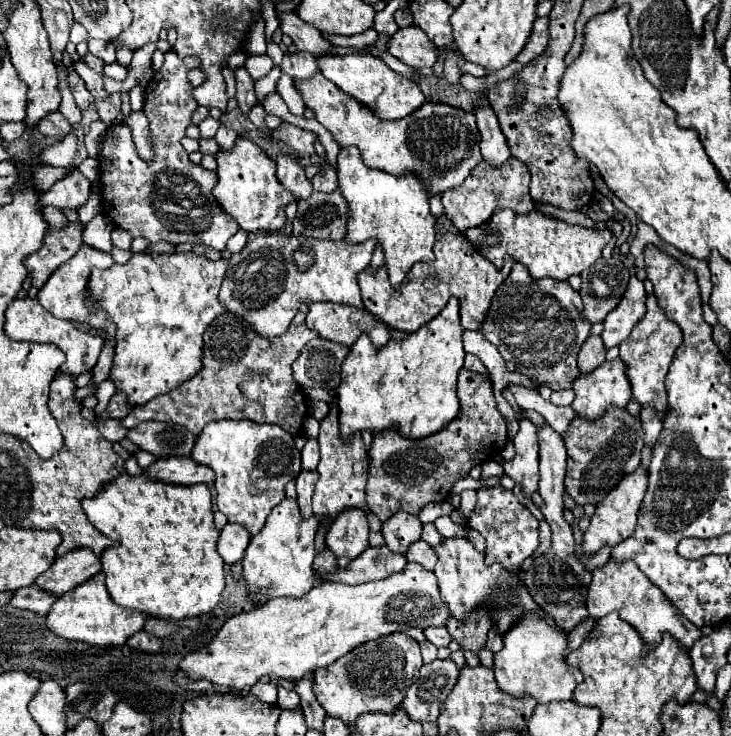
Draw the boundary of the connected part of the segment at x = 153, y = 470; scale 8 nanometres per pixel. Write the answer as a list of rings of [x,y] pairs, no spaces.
[[[190,457],[158,459],[144,473],[148,479],[168,485],[196,485],[196,483],[210,485],[214,481],[214,471],[206,465],[198,465]]]

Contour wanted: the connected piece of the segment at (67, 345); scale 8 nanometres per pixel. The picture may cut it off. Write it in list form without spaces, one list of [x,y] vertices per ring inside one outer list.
[[[16,299],[8,305],[6,309],[6,323],[4,323],[4,333],[10,339],[18,339],[18,341],[34,341],[34,343],[54,343],[56,347],[60,347],[66,353],[66,361],[60,369],[60,373],[66,375],[82,375],[86,371],[90,371],[96,365],[96,359],[100,355],[100,349],[104,345],[102,337],[94,337],[90,333],[82,333],[78,331],[70,321],[58,319],[52,313],[48,313],[38,299]]]

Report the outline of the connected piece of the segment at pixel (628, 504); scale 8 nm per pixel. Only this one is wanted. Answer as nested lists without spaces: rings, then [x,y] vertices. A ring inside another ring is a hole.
[[[638,467],[638,471],[634,471],[630,477],[626,477],[626,481],[622,481],[622,485],[618,485],[618,489],[614,489],[614,493],[608,493],[602,499],[602,503],[596,507],[596,513],[590,519],[590,527],[584,533],[582,547],[584,547],[586,555],[594,555],[602,547],[618,545],[620,541],[628,539],[634,533],[638,509],[640,509],[642,497],[646,493],[646,487],[648,487],[648,473],[644,471],[644,467]]]

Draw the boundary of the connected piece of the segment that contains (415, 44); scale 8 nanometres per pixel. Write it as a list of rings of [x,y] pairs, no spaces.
[[[414,25],[398,29],[388,41],[388,51],[414,69],[434,67],[434,63],[438,61],[436,45],[426,37],[426,33],[422,33],[422,29]]]

